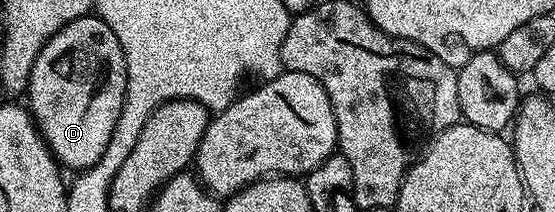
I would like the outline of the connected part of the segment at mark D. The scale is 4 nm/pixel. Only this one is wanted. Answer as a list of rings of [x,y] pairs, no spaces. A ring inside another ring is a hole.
[[[86,16],[71,20],[35,56],[35,64],[31,68],[31,76],[27,87],[27,109],[37,124],[37,130],[45,140],[45,145],[53,153],[62,167],[70,166],[73,172],[86,170],[93,166],[107,152],[107,144],[115,132],[115,124],[121,115],[125,103],[127,88],[127,64],[125,53],[115,40],[115,32],[107,28],[102,18]]]

